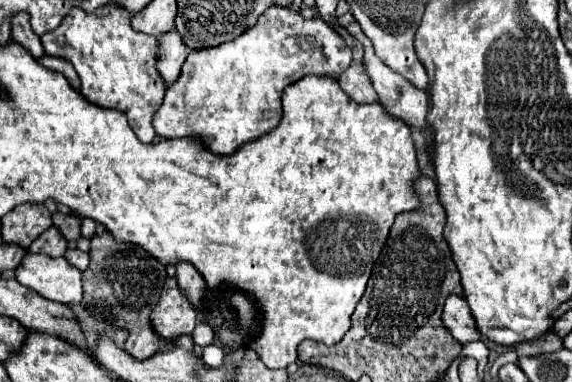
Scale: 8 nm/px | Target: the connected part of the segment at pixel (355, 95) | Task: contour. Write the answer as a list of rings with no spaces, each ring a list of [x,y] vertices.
[[[338,31],[338,35],[352,49],[352,63],[338,77],[340,87],[358,103],[374,103],[376,91],[370,87],[370,79],[368,79],[368,75],[364,73],[364,67],[362,67],[362,45],[348,31]]]

